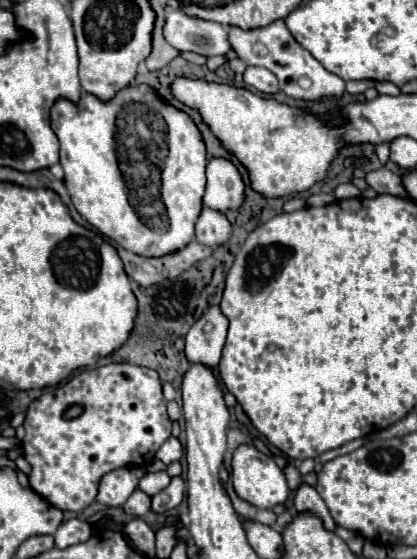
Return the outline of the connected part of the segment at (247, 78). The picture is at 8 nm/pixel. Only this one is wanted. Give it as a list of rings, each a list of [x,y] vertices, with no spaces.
[[[250,66],[250,68],[244,72],[244,84],[256,88],[256,90],[262,92],[262,94],[276,94],[276,92],[280,90],[276,76],[274,76],[270,70],[258,68],[258,66]]]

